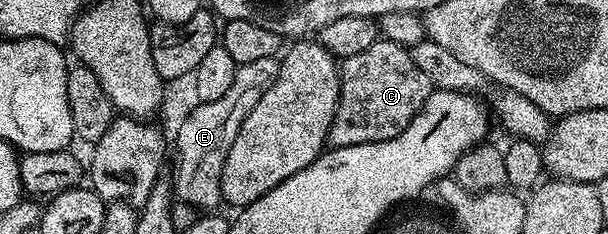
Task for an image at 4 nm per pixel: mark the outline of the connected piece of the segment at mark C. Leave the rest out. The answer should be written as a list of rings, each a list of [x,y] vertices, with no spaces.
[[[383,37],[377,38],[370,49],[343,60],[339,68],[340,96],[328,134],[329,148],[366,145],[398,137],[414,121],[418,109],[422,109],[426,97],[434,90],[430,77],[414,65],[411,50]]]

